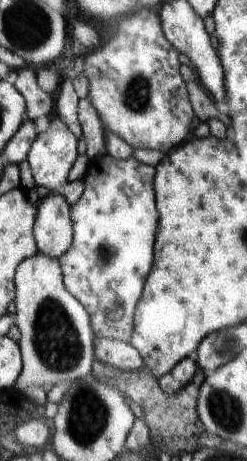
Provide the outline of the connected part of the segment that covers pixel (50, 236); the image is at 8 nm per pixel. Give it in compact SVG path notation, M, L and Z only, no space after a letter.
M62 195L47 197L38 206L36 236L38 251L57 260L70 249L71 211Z

